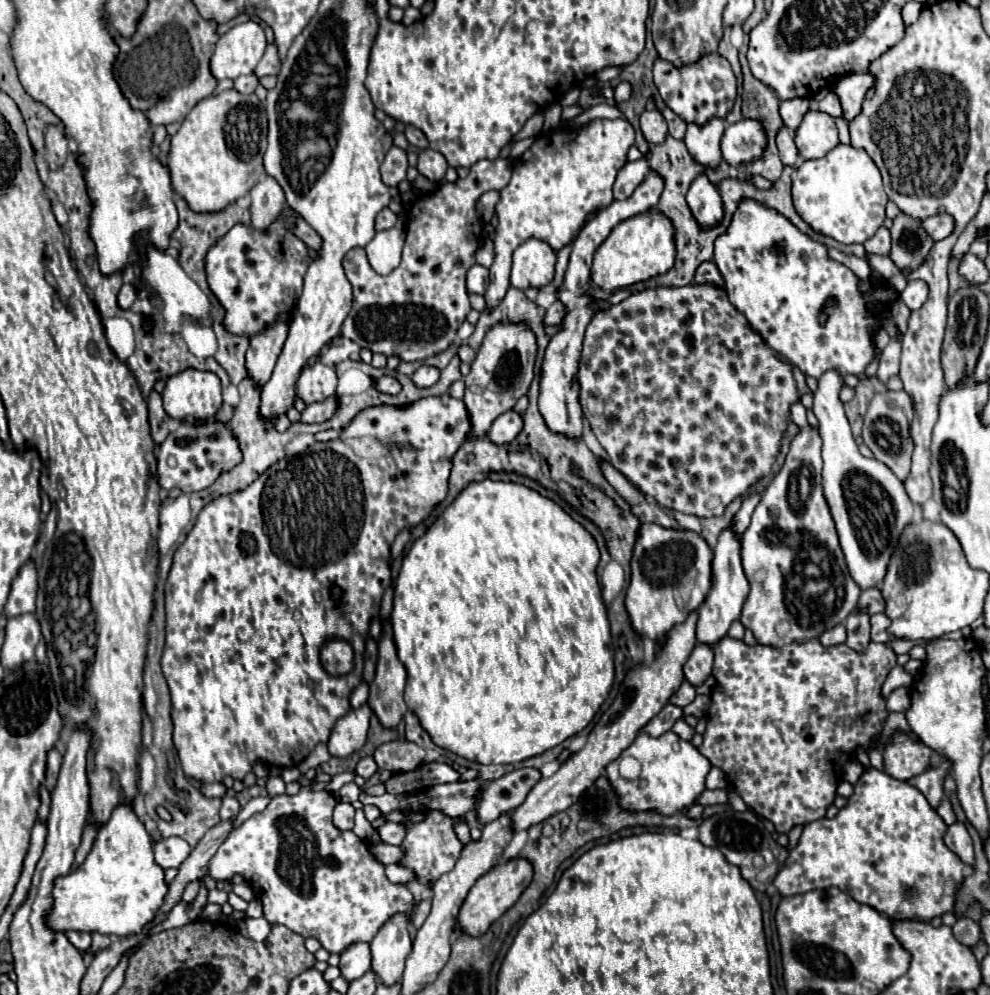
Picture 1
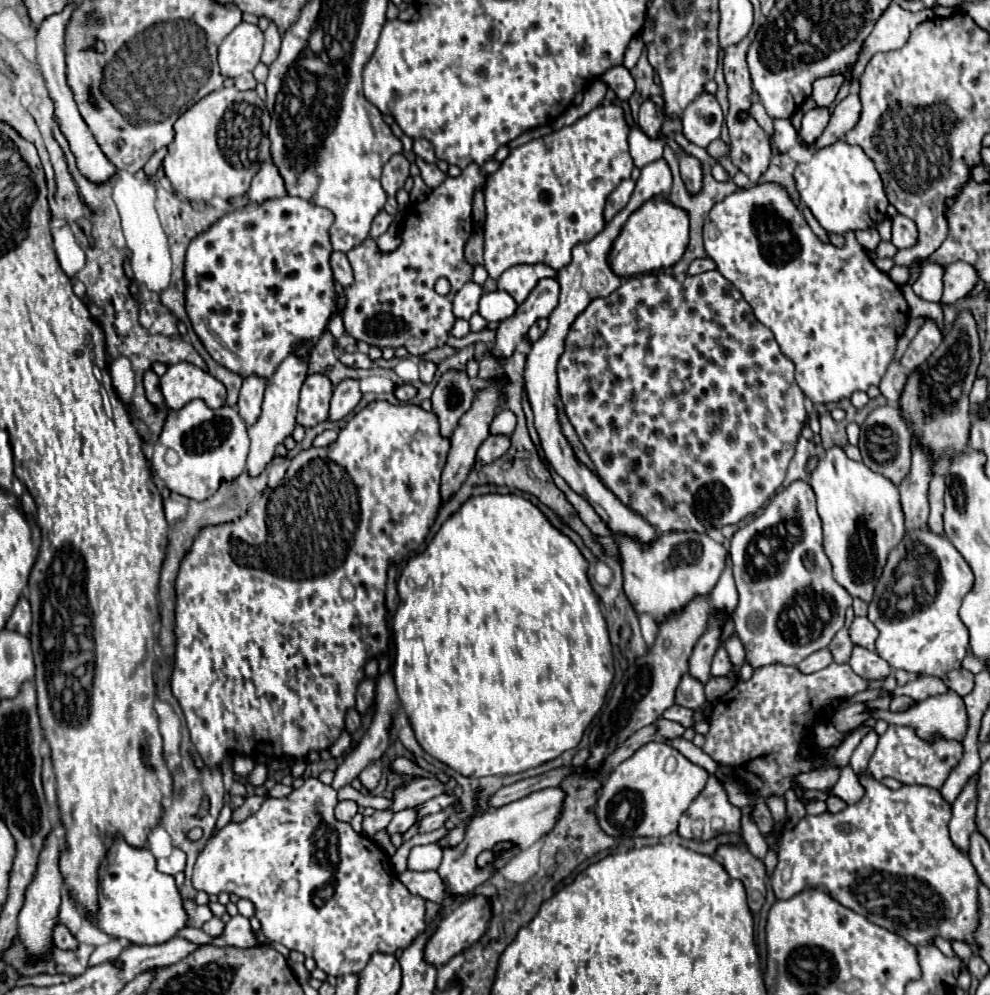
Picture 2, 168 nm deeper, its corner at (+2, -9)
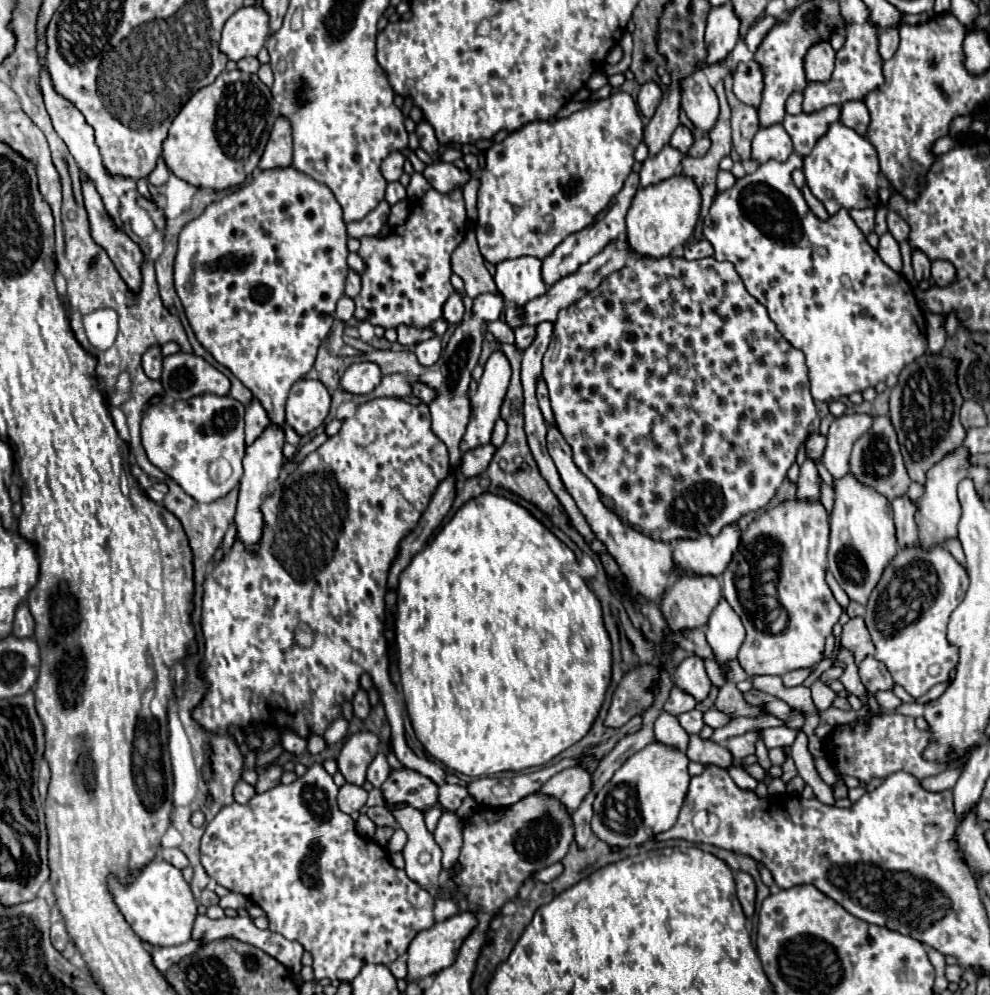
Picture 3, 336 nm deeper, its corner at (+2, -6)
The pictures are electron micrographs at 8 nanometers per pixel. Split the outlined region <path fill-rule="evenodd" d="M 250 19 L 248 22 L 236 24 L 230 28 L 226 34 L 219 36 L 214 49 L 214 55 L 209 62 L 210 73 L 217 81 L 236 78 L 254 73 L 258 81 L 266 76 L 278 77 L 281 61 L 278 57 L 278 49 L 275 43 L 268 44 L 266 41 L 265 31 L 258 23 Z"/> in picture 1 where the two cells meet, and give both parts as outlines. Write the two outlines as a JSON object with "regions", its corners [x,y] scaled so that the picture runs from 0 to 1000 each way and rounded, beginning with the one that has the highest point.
{"regions":[[[[253,19],[238,24],[221,36],[211,62],[216,79],[238,80],[242,76],[256,74],[270,48],[268,31],[261,22]]],[[[278,43],[271,44],[265,59],[262,64],[259,65],[257,69],[257,75],[264,81],[269,76],[278,76],[281,77],[284,68],[284,61],[281,57],[281,49],[278,46]]]]}

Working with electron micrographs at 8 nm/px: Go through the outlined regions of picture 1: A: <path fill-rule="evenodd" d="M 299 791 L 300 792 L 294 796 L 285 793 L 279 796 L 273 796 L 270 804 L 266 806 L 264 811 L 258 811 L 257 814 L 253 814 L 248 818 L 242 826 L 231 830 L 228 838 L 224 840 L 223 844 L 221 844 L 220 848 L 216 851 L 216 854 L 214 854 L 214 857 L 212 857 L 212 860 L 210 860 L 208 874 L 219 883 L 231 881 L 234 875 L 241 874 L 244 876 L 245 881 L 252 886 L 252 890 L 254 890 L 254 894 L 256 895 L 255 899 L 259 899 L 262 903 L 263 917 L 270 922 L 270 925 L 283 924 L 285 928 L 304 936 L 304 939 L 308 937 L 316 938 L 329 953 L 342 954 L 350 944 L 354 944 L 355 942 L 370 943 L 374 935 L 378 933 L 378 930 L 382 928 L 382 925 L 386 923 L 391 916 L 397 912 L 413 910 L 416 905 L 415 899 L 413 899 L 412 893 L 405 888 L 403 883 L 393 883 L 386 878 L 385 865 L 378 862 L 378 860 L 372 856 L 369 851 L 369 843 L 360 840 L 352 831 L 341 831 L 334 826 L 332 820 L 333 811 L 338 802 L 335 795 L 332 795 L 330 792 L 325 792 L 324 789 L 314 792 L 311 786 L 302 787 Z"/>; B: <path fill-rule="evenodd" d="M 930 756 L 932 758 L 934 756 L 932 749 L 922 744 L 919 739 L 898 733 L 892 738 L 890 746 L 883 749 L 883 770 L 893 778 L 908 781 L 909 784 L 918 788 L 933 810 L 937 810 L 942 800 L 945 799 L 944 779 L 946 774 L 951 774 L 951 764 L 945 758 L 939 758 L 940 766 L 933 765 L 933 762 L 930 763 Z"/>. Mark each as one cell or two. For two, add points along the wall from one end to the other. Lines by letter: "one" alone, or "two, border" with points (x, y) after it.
A: one
B: two, border (932, 764), (923, 772), (907, 780)

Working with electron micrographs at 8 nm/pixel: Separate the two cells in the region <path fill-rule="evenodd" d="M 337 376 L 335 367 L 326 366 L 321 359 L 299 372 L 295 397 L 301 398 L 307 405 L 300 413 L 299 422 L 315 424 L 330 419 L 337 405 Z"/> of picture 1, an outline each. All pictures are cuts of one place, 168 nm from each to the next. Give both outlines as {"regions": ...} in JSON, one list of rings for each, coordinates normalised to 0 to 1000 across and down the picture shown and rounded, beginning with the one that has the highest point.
{"regions":[[[[323,361],[302,374],[298,399],[304,400],[309,407],[327,404],[339,397],[340,378],[338,369],[329,368]]],[[[339,397],[327,402],[327,404],[311,406],[306,414],[303,415],[302,424],[307,426],[329,424],[338,414],[339,407]]]]}

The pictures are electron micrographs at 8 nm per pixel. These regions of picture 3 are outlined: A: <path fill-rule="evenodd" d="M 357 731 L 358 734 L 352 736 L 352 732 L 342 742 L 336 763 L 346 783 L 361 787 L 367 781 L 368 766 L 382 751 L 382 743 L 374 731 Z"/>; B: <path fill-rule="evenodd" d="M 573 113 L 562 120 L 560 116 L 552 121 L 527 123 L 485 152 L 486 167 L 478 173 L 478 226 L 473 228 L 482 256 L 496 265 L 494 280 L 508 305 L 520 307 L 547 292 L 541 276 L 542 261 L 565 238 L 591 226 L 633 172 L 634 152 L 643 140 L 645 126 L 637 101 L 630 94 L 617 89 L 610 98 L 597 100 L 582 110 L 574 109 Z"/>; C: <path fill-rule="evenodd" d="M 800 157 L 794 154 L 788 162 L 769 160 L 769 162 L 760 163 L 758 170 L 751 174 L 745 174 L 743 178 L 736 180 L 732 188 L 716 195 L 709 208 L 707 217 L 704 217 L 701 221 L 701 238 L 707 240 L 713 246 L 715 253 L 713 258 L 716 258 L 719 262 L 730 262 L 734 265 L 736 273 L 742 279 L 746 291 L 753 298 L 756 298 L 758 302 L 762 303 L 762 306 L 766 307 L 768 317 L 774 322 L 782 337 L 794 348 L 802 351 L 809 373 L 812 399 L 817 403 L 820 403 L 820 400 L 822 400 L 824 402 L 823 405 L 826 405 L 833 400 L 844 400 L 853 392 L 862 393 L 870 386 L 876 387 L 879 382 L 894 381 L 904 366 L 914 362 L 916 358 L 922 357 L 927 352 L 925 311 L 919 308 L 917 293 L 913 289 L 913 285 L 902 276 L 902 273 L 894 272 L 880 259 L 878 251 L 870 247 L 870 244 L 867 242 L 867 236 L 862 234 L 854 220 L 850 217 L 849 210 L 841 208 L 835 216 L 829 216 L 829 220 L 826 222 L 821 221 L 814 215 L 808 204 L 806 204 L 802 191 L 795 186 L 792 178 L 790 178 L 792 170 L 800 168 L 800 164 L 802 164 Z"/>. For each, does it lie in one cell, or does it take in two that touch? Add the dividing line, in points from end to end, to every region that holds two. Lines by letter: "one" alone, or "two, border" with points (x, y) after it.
A: one
B: two, border (541, 261), (532, 255), (522, 255), (504, 259), (496, 265)
C: one

